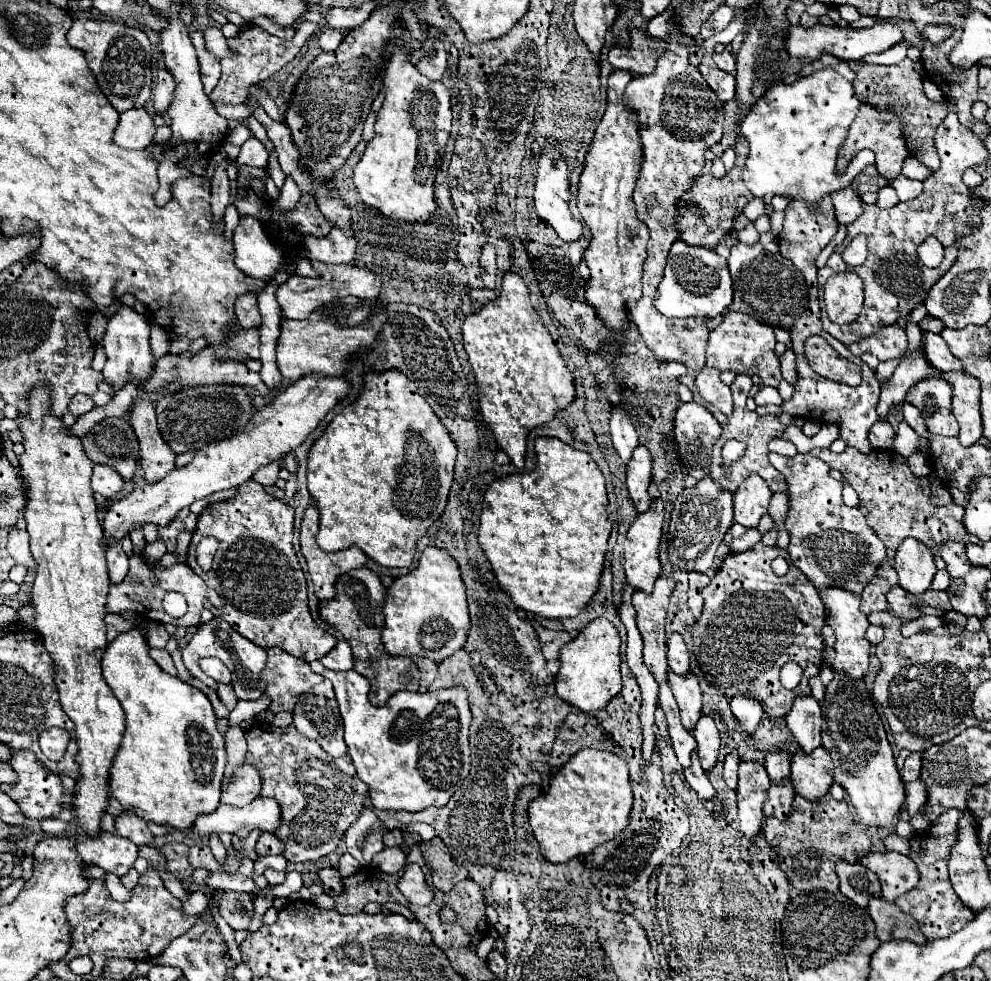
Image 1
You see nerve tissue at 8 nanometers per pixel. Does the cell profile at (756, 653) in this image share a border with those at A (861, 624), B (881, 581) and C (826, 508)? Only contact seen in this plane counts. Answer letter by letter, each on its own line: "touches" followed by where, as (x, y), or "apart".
A: touches (824, 607)
B: apart
C: touches (808, 579)

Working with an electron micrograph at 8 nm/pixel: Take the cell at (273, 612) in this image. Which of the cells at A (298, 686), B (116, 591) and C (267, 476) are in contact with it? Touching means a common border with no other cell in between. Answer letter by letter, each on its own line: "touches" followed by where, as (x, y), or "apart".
A: touches (288, 653)
B: touches (200, 576)
C: touches (257, 483)

